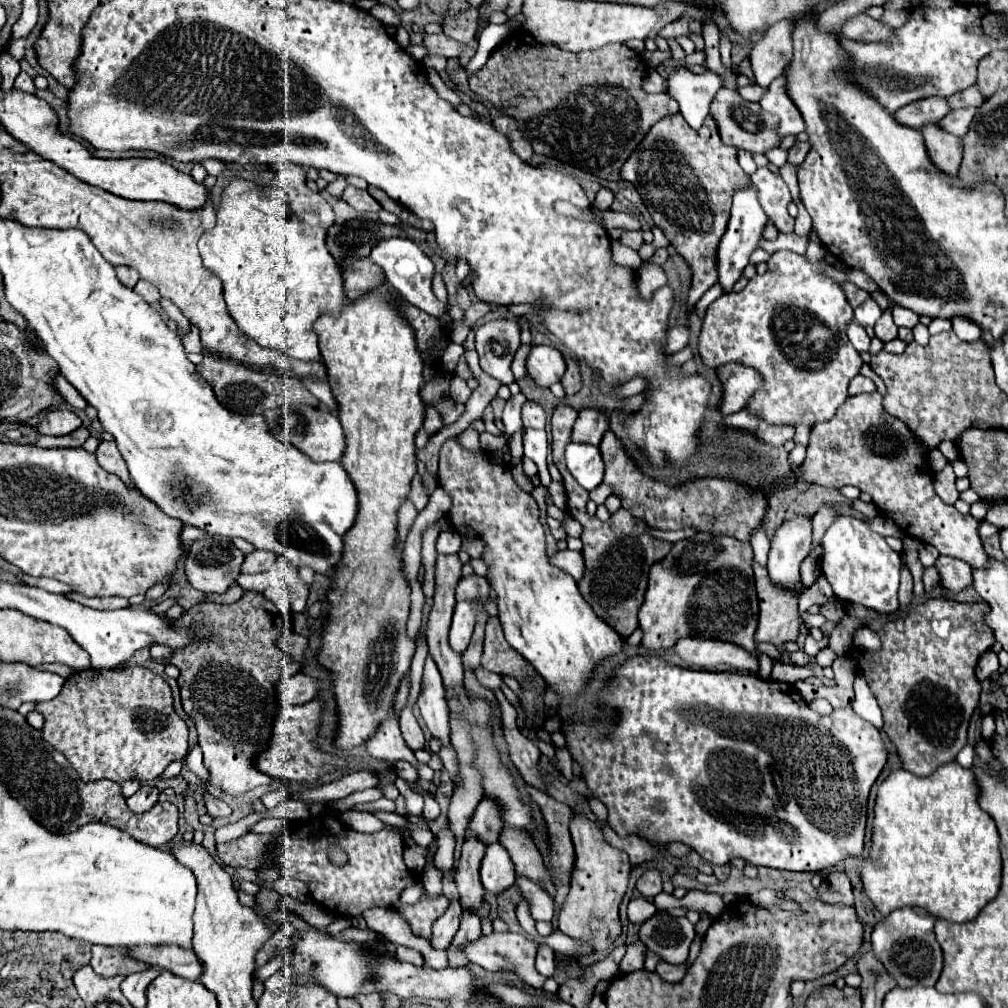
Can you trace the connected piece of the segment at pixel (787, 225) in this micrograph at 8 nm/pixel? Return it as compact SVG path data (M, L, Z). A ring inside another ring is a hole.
M757 168L757 172L751 176L751 182L757 186L759 202L769 220L773 220L781 232L793 232L795 220L787 214L791 194L783 178L773 174L769 168Z

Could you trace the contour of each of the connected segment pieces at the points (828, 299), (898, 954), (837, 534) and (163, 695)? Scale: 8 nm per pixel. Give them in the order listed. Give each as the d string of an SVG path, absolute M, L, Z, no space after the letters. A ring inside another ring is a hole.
M779 250L767 260L767 272L755 276L737 294L723 294L709 304L703 330L699 336L699 354L707 366L721 366L727 362L743 362L757 368L763 378L763 390L755 392L747 408L751 414L763 416L771 424L817 424L835 416L837 408L847 400L847 386L859 374L863 364L859 352L847 342L845 326L853 320L853 308L847 302L845 290L839 282L829 278L823 268L825 260L809 262L805 254Z
M901 908L891 912L883 922L875 926L871 934L871 946L899 988L935 986L943 968L943 950L935 938L933 924L935 918L925 910L917 912L913 908Z
M837 516L827 528L823 540L823 560L821 572L829 580L835 598L847 600L851 604L871 606L877 612L893 614L899 610L897 590L901 574L901 554L889 548L885 538L869 528L863 520L853 516Z
M89 668L73 672L65 680L63 690L53 700L39 702L35 710L45 718L43 738L71 762L83 782L107 778L121 784L133 776L137 776L141 782L151 782L161 776L169 762L183 758L189 750L187 724L173 710L171 688L149 668Z

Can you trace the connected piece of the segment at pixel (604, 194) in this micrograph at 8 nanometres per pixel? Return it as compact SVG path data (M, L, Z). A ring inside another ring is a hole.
M601 188L599 192L597 192L597 198L595 198L593 206L595 206L597 210L609 210L609 208L611 208L611 202L613 202L613 192L611 192L609 188Z

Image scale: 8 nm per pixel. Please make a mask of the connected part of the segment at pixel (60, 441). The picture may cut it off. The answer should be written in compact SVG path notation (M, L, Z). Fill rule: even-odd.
M81 426L67 436L39 436L35 446L41 446L41 448L79 448L79 446L83 446L87 436L89 436L89 430L85 426Z

